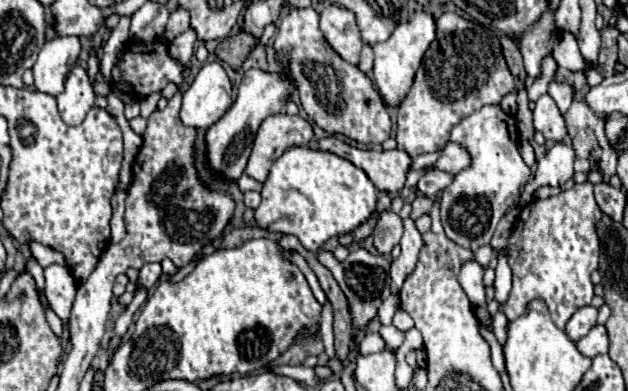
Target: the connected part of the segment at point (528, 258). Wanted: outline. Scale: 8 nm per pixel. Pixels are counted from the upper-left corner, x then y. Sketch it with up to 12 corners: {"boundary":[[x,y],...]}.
{"boundary":[[593,184],[533,200],[507,248],[509,320],[541,296],[563,330],[591,304]]}

